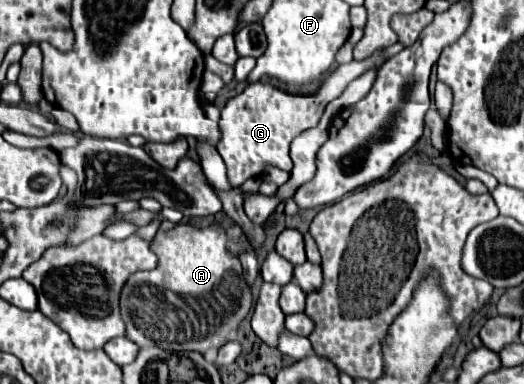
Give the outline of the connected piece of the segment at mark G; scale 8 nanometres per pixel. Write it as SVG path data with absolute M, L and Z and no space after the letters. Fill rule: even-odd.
M384 49L372 53L364 61L350 61L338 65L322 83L316 95L290 95L268 83L250 83L240 95L232 97L222 109L220 119L220 155L228 167L228 179L234 187L240 187L248 177L258 177L264 165L274 165L284 171L292 171L292 159L288 155L290 143L294 137L304 133L310 127L316 127L324 107L342 95L350 81L366 73L368 69L378 69L384 65Z

